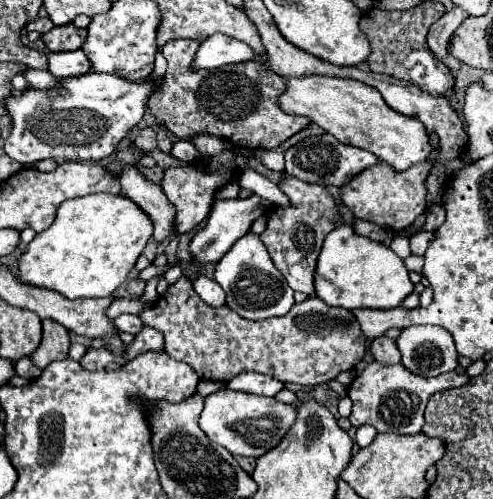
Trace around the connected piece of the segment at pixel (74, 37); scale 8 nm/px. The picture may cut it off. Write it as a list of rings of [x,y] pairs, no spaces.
[[[75,24],[55,26],[53,30],[49,30],[49,32],[45,32],[41,36],[41,40],[43,40],[43,44],[47,46],[49,52],[79,50],[85,38],[87,38],[87,30],[85,28],[77,28]]]

